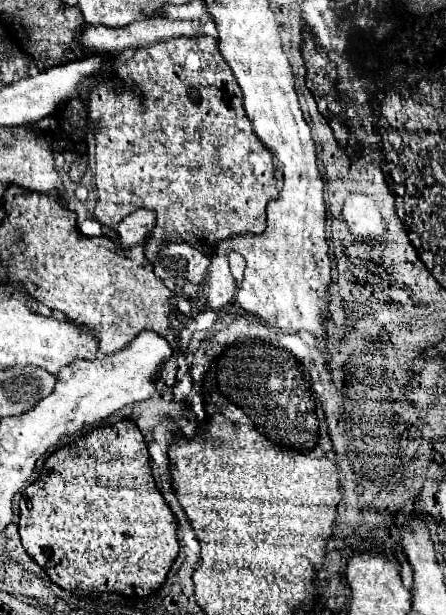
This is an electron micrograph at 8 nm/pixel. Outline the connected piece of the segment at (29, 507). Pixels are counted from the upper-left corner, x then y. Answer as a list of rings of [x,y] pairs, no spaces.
[[[125,420],[125,424],[113,424],[113,426],[95,428],[87,436],[75,440],[73,446],[65,446],[65,448],[57,450],[55,454],[51,454],[45,460],[43,470],[41,470],[39,478],[35,480],[35,484],[27,486],[23,496],[21,496],[21,502],[19,502],[19,536],[21,536],[21,544],[27,550],[27,554],[45,570],[49,580],[53,584],[61,586],[63,590],[73,592],[75,596],[89,596],[89,598],[93,598],[95,594],[101,594],[101,592],[117,592],[117,594],[129,596],[133,592],[139,598],[145,598],[145,596],[151,596],[153,592],[157,592],[165,584],[169,568],[175,562],[177,552],[179,552],[177,518],[173,516],[169,504],[163,500],[163,496],[161,496],[161,492],[159,492],[159,488],[157,488],[157,484],[153,480],[151,466],[149,466],[147,444],[145,444],[145,438],[143,438],[141,430],[135,426],[135,422]]]

